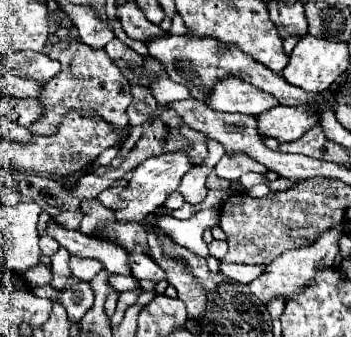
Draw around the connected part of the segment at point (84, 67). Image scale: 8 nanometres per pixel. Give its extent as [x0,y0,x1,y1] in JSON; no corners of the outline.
[29,41,131,135]

